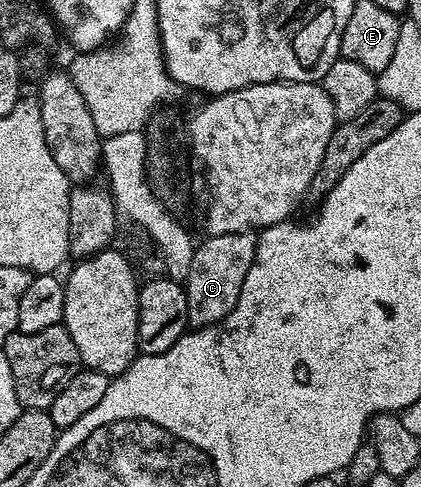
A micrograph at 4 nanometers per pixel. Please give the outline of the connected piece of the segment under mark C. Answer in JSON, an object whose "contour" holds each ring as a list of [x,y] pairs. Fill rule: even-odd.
{"contour":[[[228,233],[227,235],[206,236],[205,242],[193,251],[190,271],[183,284],[187,295],[187,319],[193,329],[206,329],[217,325],[239,303],[239,291],[243,291],[243,279],[251,271],[255,259],[257,233]]]}

